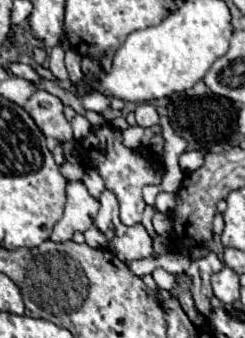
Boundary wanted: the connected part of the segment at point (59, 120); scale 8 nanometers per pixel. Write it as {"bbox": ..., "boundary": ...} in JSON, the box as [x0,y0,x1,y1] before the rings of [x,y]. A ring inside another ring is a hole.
{"bbox":[23,89,73,143],"boundary":[[[37,89],[23,107],[35,119],[35,123],[39,125],[39,129],[43,131],[45,137],[53,137],[59,143],[73,139],[71,125],[63,115],[63,103],[55,95],[47,93],[43,89]]]}

